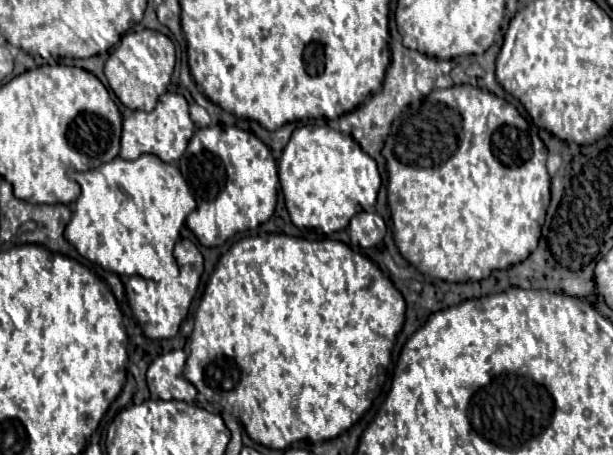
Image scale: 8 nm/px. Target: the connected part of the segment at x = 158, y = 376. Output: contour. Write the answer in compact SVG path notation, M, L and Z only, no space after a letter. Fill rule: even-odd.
M169 351L157 357L147 369L147 385L151 397L155 399L179 399L191 403L197 395L195 387L183 377L187 353L185 351Z

